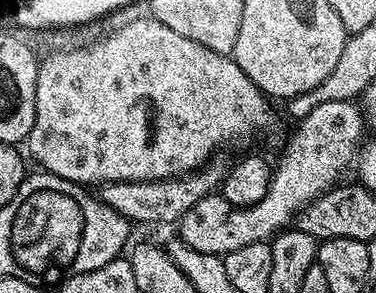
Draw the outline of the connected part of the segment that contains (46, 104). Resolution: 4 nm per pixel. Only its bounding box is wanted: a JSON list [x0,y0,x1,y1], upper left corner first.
[26,16,273,188]

